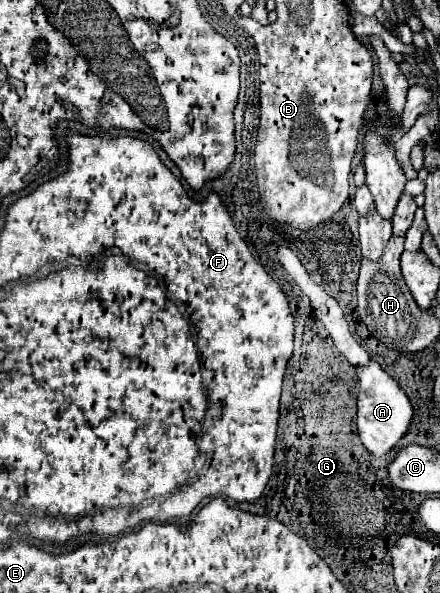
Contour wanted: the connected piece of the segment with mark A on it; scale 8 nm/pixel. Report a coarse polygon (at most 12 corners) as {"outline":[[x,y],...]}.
{"outline":[[371,359],[359,377],[357,431],[375,457],[399,447],[413,407]]}

